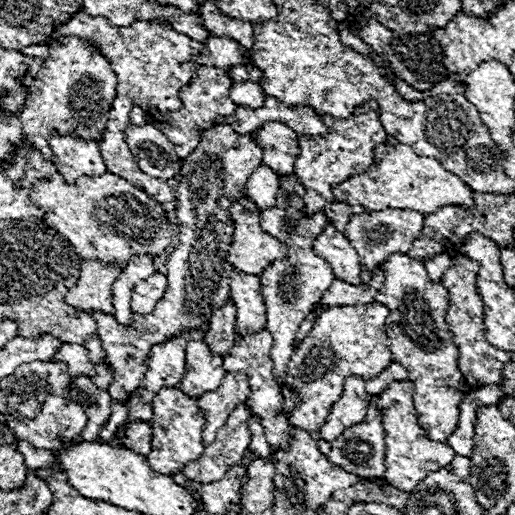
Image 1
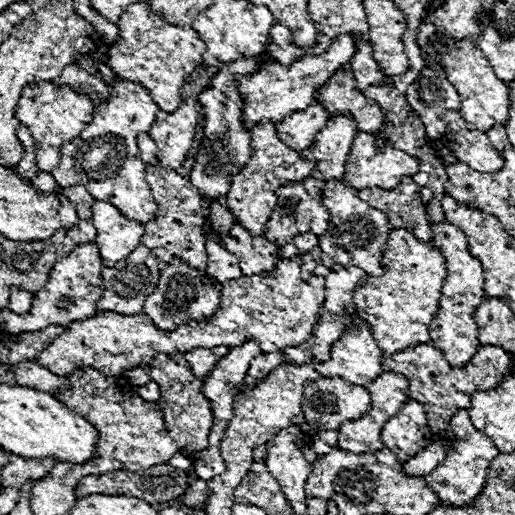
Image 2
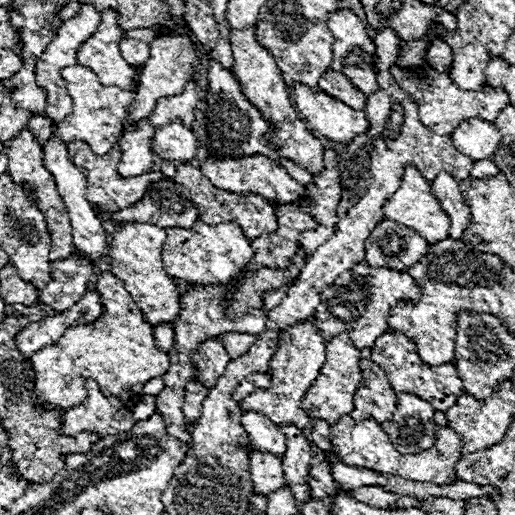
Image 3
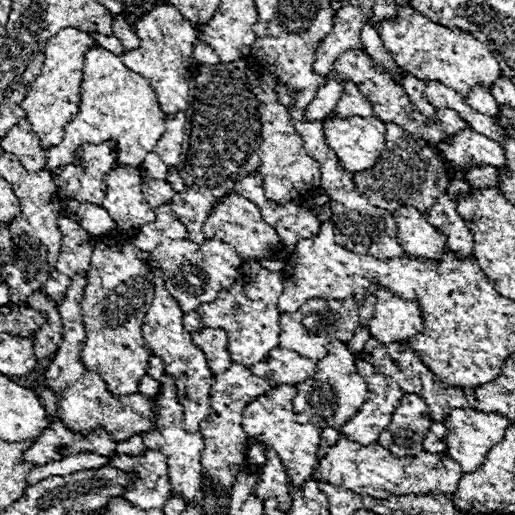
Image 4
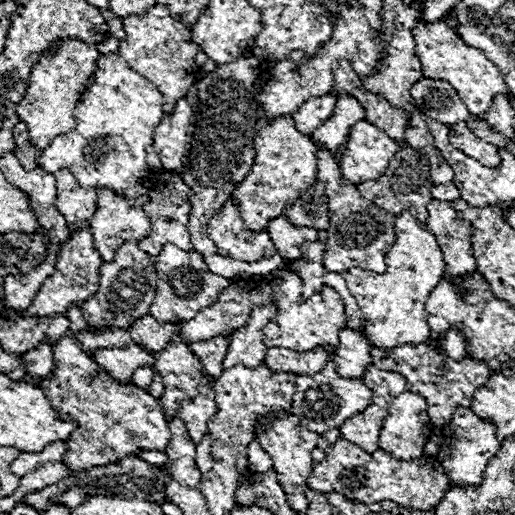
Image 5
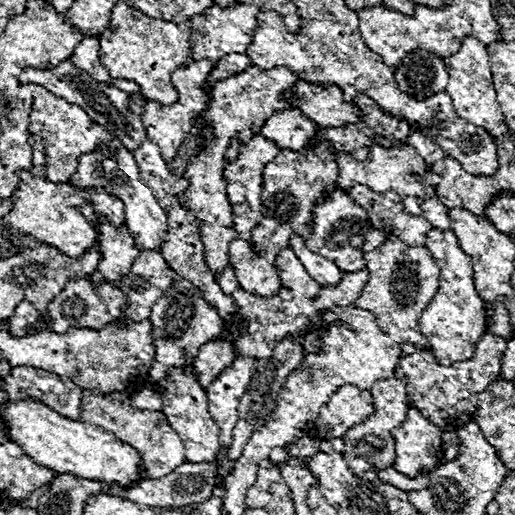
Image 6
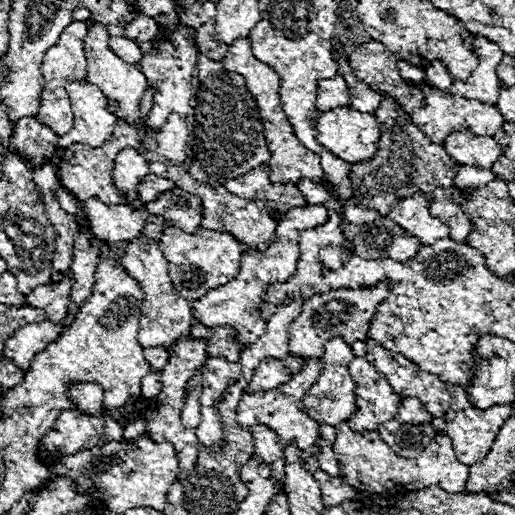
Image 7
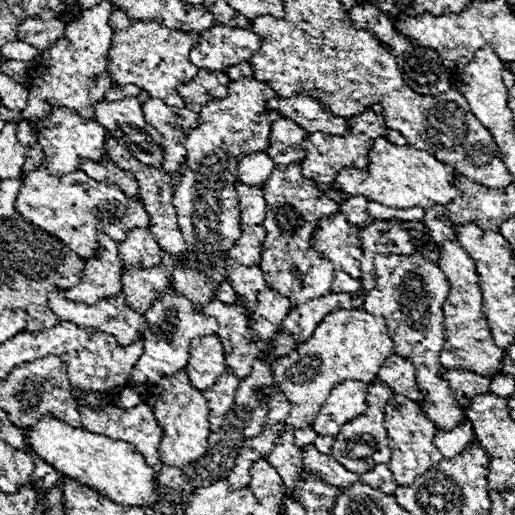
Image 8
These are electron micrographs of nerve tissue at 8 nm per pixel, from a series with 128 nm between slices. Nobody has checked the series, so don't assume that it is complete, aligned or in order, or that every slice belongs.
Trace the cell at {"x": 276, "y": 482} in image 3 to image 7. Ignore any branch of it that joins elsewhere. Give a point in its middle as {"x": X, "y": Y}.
{"x": 257, "y": 476}

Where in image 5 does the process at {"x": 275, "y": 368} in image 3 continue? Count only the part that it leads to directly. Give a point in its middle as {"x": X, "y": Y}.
{"x": 290, "y": 444}

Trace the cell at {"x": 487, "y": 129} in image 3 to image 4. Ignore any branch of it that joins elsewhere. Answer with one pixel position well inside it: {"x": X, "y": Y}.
{"x": 467, "y": 149}

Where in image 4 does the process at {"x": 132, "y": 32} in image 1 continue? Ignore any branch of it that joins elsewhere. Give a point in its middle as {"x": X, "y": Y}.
{"x": 166, "y": 52}

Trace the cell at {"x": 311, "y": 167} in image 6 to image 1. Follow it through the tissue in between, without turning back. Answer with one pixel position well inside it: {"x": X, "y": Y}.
{"x": 290, "y": 287}

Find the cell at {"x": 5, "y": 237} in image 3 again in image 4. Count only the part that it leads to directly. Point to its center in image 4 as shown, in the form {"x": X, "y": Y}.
{"x": 39, "y": 243}

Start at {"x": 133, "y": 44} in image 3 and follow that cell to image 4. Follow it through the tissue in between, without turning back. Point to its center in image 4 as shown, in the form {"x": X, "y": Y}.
{"x": 112, "y": 43}

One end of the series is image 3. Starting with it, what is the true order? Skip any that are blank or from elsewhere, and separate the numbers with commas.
3, 7, 4, 5, 2, 6, 8, 1

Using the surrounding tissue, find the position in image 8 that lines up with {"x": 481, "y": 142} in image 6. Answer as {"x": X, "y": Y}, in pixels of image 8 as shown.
{"x": 488, "y": 147}

